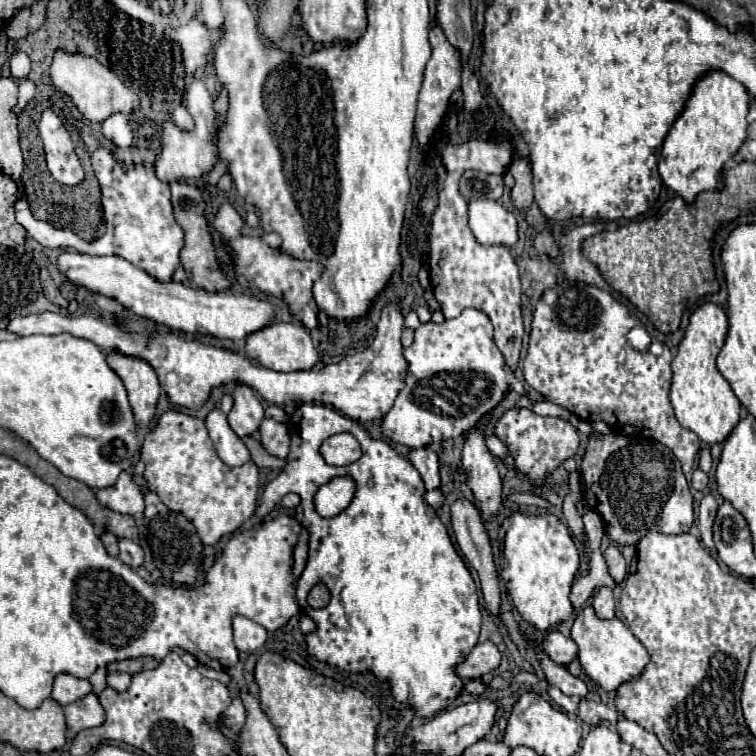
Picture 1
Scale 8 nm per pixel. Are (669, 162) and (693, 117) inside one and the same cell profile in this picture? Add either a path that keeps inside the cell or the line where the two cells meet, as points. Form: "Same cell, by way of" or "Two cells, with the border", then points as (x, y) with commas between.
Same cell, by way of (685, 166)

